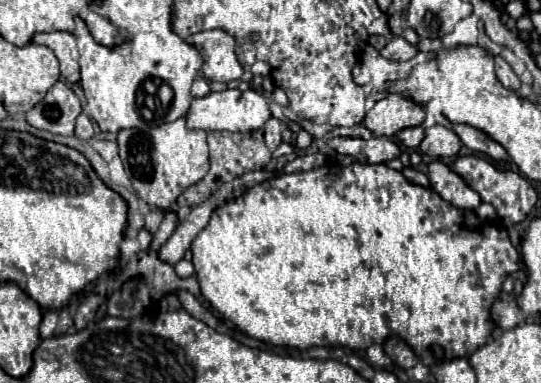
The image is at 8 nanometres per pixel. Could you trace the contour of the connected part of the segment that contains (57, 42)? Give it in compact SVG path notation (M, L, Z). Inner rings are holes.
M37 33L33 37L33 43L43 45L55 53L63 79L67 79L69 83L79 83L79 51L73 33Z

